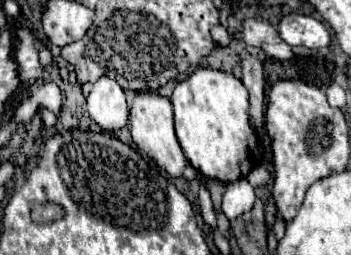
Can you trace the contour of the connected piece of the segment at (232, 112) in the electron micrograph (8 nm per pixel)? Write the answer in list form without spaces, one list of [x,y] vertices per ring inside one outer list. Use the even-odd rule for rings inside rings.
[[[209,66],[197,68],[187,80],[177,82],[173,96],[171,96],[171,104],[175,110],[177,140],[183,148],[185,158],[201,176],[219,180],[223,184],[237,182],[237,180],[249,176],[249,172],[259,162],[259,138],[257,138],[255,128],[249,124],[251,122],[249,120],[249,92],[247,92],[245,84],[235,74],[215,70]]]

